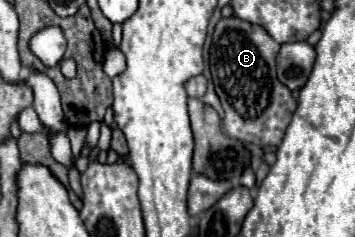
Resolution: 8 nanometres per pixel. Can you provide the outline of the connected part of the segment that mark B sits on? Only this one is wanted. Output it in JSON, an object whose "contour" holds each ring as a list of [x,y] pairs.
{"contour":[[[222,18],[212,36],[210,72],[216,94],[224,108],[224,134],[258,146],[278,146],[286,134],[296,100],[290,90],[276,78],[276,54],[280,44],[270,38],[262,26],[254,26],[240,18]]]}

